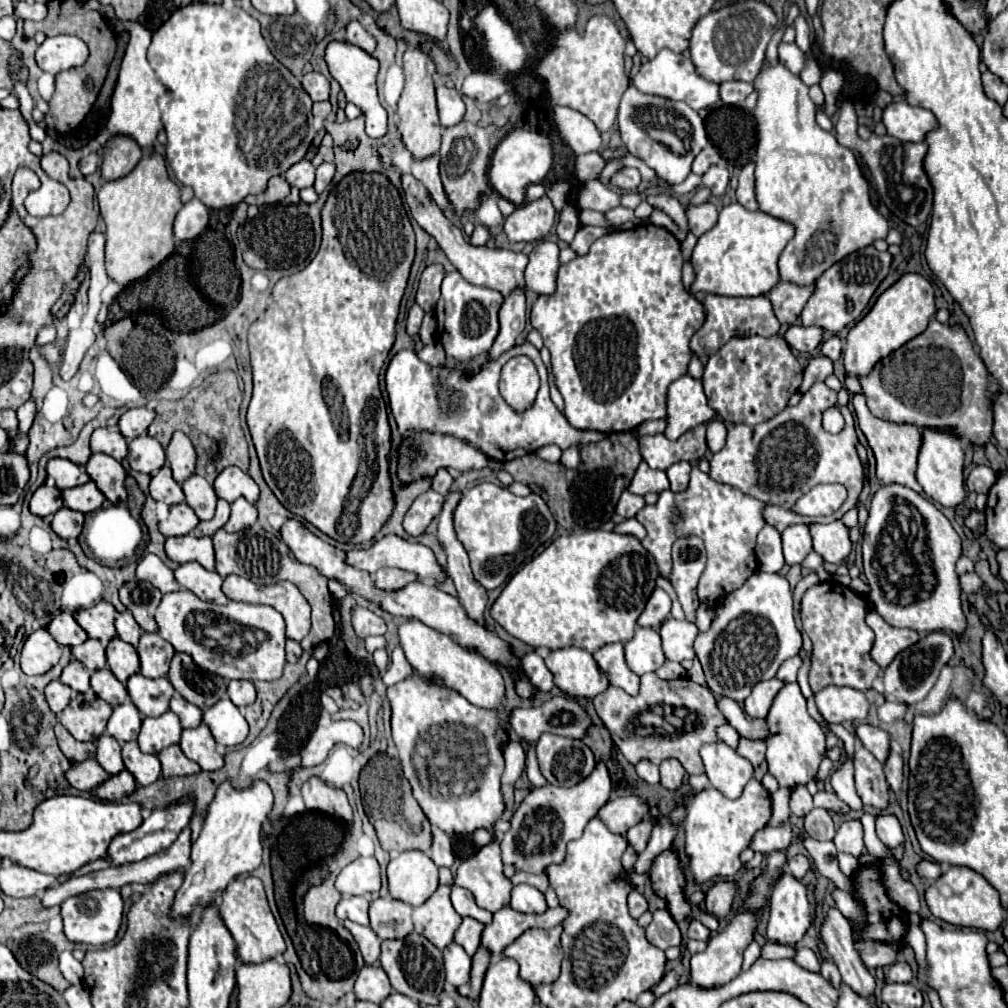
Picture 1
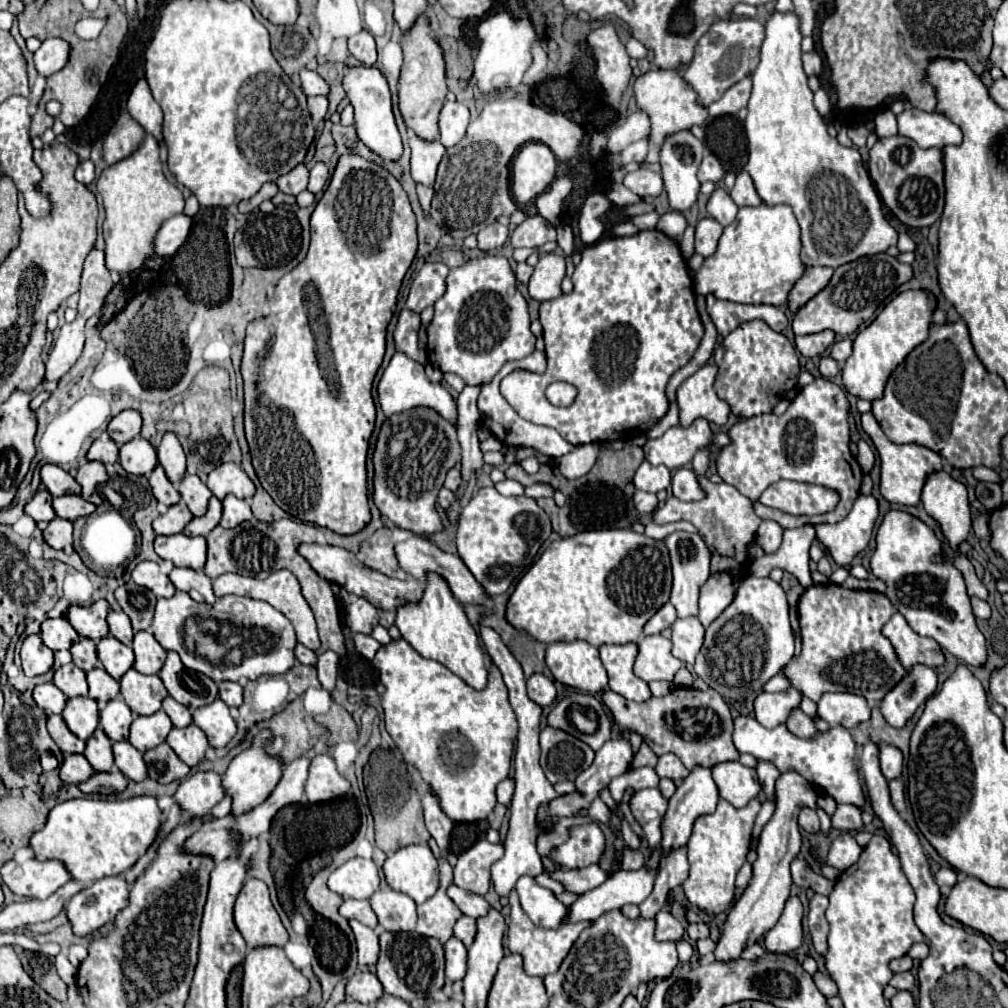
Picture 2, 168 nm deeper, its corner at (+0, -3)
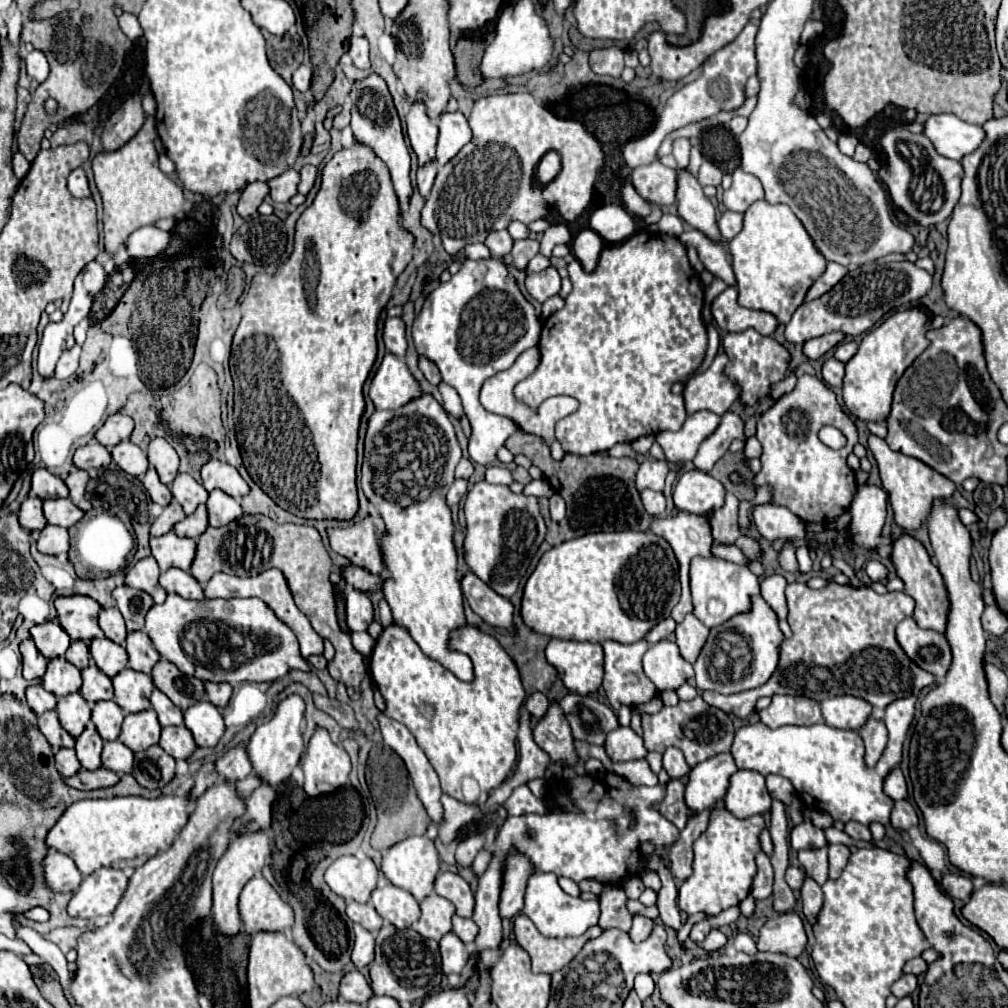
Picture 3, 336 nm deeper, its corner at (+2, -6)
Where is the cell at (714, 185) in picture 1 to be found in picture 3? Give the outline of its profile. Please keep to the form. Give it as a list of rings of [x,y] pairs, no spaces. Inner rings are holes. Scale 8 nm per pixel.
[[[724,210],[720,220],[718,220],[718,228],[724,240],[734,238],[734,234],[738,234],[738,230],[742,230],[742,214],[732,212],[732,210]]]

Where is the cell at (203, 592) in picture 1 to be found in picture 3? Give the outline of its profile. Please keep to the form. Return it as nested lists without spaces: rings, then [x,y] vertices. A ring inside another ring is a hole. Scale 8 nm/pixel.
[[[170,568],[166,572],[160,574],[160,584],[166,592],[174,592],[174,594],[180,594],[182,598],[190,598],[190,600],[204,600],[204,588],[200,586],[200,582],[180,570],[180,568]]]

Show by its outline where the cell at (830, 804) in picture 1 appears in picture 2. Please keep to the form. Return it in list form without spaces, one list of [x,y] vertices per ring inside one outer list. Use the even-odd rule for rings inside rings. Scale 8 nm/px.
[[[838,805],[834,817],[832,817],[832,827],[838,831],[860,831],[864,827],[862,823],[862,811],[854,805]]]

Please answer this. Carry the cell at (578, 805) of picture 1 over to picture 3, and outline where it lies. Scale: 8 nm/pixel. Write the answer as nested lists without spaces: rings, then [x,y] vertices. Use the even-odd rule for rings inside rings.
[[[618,726],[618,730],[612,730],[606,736],[606,754],[612,762],[628,762],[628,760],[638,760],[638,758],[646,758],[648,750],[642,744],[644,740],[632,730],[632,728],[622,728]]]

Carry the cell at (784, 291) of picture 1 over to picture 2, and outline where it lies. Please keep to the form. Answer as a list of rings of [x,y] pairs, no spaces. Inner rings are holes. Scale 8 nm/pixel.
[[[808,267],[804,277],[790,291],[788,297],[790,311],[798,311],[804,303],[808,303],[808,299],[820,293],[828,285],[828,279],[832,279],[832,273],[834,273],[832,267]]]

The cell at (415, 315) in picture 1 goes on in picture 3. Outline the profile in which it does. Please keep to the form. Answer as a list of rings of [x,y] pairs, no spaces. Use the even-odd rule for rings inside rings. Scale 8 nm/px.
[[[388,318],[384,324],[384,346],[388,352],[392,352],[398,358],[406,356],[408,350],[408,338],[406,338],[406,324],[402,318]]]

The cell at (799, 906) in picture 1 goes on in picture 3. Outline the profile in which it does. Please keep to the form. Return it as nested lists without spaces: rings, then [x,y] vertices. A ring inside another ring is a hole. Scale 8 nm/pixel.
[[[784,912],[778,918],[768,920],[758,936],[760,952],[780,952],[790,958],[798,958],[806,948],[806,932],[796,912]]]

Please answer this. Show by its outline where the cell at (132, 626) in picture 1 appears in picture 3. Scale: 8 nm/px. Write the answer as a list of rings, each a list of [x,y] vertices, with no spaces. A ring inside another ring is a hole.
[[[118,608],[102,610],[102,614],[100,614],[100,628],[102,628],[102,632],[106,634],[108,640],[124,646],[128,632],[126,632],[124,618],[122,618],[122,614],[120,614]]]

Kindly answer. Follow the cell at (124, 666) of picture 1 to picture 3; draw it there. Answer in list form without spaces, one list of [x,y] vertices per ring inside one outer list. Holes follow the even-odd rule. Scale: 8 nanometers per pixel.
[[[96,638],[90,644],[90,654],[96,662],[96,666],[108,676],[114,678],[128,666],[128,654],[122,646],[114,644],[108,638]]]

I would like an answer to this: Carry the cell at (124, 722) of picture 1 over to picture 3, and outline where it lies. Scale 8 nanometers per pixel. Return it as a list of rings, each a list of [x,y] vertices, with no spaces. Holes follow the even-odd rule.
[[[96,702],[92,708],[92,722],[98,728],[98,734],[104,740],[116,740],[120,734],[120,726],[124,720],[124,712],[116,702]]]

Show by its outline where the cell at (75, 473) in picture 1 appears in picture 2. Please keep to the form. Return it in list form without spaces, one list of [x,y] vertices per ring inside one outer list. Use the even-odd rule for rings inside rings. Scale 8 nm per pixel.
[[[42,465],[40,479],[42,479],[44,487],[46,487],[54,497],[68,495],[68,493],[74,493],[74,495],[80,493],[80,485],[76,483],[76,479],[74,479],[70,473],[66,473],[64,469],[56,467],[56,465]]]

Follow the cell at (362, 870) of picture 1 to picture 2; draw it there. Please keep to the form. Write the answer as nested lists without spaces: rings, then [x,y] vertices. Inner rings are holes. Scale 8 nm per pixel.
[[[352,857],[344,865],[340,865],[328,879],[330,891],[342,895],[344,899],[370,899],[370,895],[378,889],[380,875],[378,867],[372,859]]]

